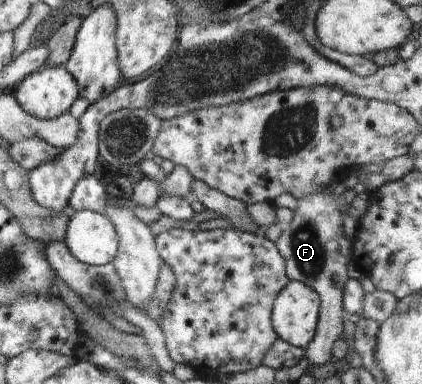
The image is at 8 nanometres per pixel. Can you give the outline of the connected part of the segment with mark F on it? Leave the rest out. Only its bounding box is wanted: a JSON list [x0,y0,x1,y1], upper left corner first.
[276,192,352,366]

